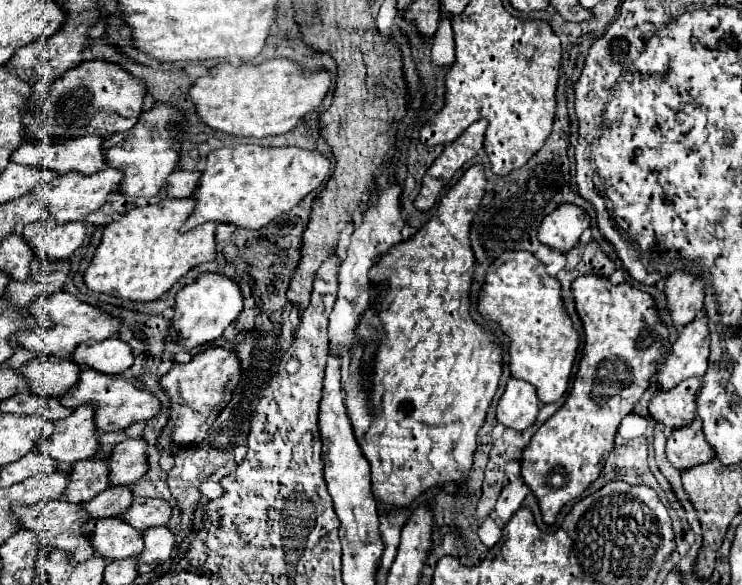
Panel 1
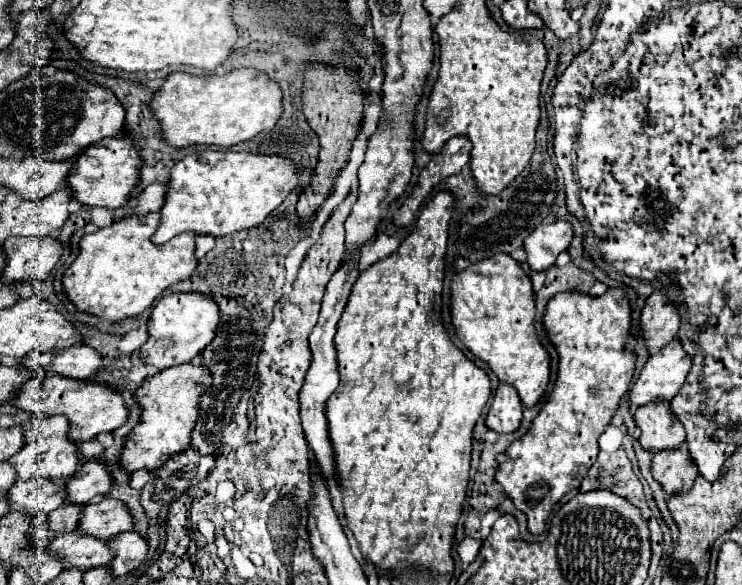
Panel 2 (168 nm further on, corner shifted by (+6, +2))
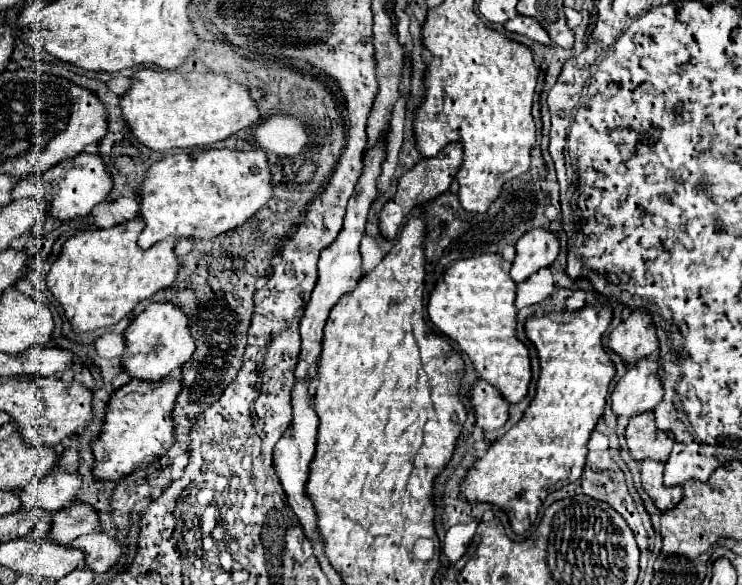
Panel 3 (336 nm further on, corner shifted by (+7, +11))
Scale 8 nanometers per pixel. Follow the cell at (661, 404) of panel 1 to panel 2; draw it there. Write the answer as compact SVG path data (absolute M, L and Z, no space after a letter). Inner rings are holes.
M650 403L636 409L634 421L640 427L638 443L646 451L680 449L686 441L684 427L668 411L670 403Z

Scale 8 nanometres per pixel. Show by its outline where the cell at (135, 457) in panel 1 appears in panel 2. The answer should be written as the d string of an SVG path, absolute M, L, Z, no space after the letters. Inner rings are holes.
M86 461L74 477L66 481L66 503L72 505L86 505L90 503L96 495L106 495L110 487L114 485L106 465L102 461Z

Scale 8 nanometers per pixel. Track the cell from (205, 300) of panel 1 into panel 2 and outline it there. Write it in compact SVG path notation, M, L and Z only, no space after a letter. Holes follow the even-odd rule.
M172 293L158 301L148 323L148 341L140 347L140 357L146 365L164 371L168 367L190 363L214 339L220 313L216 301L200 293Z

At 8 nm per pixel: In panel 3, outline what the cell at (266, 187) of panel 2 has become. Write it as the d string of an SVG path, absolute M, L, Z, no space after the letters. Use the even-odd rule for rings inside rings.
M201 148L191 154L169 154L147 170L147 176L143 180L143 186L139 188L141 194L141 218L145 220L145 230L141 232L139 246L149 248L155 242L163 240L165 236L177 236L177 238L213 238L223 232L229 232L243 222L247 222L251 216L255 216L273 196L273 182L271 182L271 170L267 152L263 150L229 150L229 148Z

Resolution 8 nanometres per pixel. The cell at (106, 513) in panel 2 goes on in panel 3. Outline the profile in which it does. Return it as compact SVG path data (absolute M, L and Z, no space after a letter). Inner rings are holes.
M73 502L71 506L59 510L53 518L51 532L47 538L57 540L59 544L71 544L75 538L83 534L91 534L99 528L99 512L85 502Z

